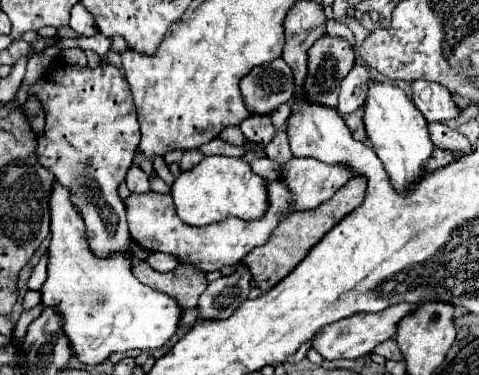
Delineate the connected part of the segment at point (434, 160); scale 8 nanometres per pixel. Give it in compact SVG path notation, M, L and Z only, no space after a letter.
M434 149L434 155L430 157L430 165L426 165L426 169L434 171L434 169L440 169L444 165L448 165L450 161L454 161L458 155L456 153L450 153L450 151L444 151L444 149Z

